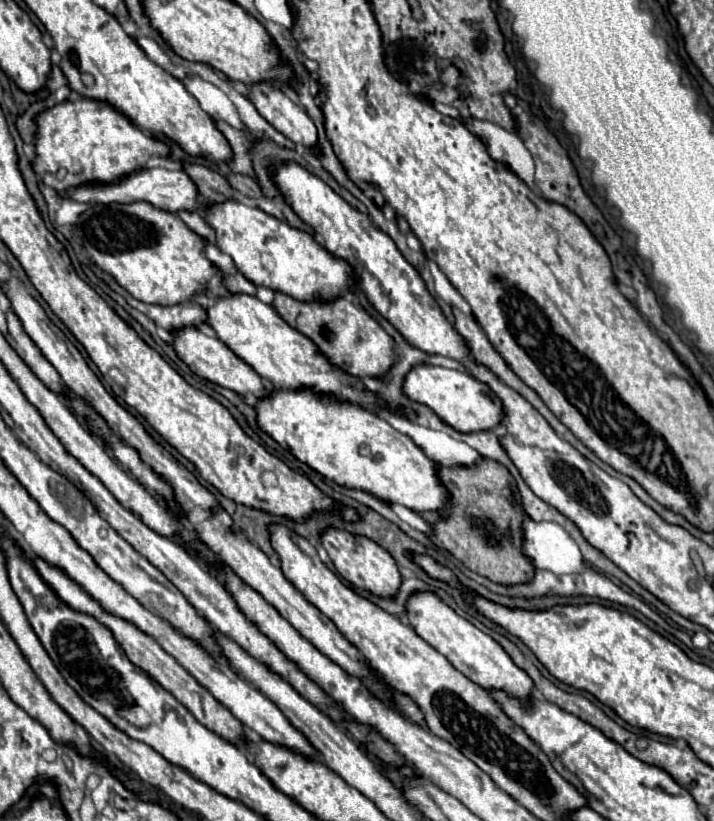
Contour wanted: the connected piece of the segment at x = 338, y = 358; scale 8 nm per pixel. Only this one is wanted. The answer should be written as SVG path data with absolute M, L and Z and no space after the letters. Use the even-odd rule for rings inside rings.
M276 293L274 309L290 327L308 335L330 359L330 363L354 377L382 377L394 365L394 339L376 319L346 299L336 299L332 303L302 303L290 295Z

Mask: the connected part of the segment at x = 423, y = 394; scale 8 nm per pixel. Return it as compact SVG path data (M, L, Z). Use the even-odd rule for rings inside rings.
M416 365L404 379L404 393L418 401L428 405L430 409L436 411L436 415L452 425L454 429L462 433L480 433L480 431L490 431L500 425L502 421L502 401L494 395L490 397L490 387L486 383L474 379L466 371L458 369L446 369L446 367L434 367L434 365Z

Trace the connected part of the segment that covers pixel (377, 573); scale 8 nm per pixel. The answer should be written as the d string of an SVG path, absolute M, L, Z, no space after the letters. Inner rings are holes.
M328 527L328 529L324 529L320 533L320 543L328 551L328 557L332 559L336 571L346 581L350 581L354 587L366 589L366 591L370 591L374 595L380 595L380 597L390 597L390 595L394 595L398 591L402 577L400 577L396 561L392 559L392 555L386 549L376 545L368 537L352 535L348 531L342 531L342 529L336 529L336 527Z

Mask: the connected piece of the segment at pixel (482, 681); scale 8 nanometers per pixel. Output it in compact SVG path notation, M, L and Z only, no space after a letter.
M416 591L406 601L406 617L412 629L438 653L442 653L454 669L458 669L462 675L466 675L470 681L484 689L504 689L510 695L526 701L532 695L534 683L522 671L514 665L514 661L508 657L508 653L484 631L474 627L470 621L460 617L452 607L448 607L436 593L432 591Z

